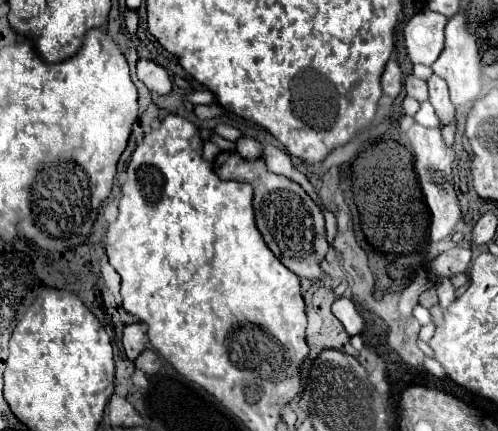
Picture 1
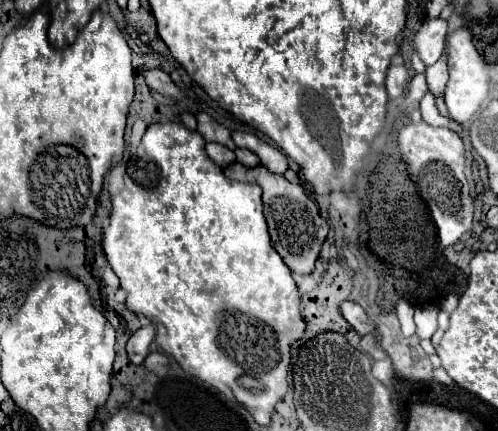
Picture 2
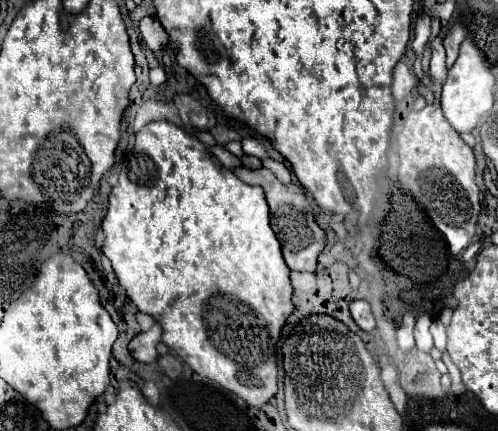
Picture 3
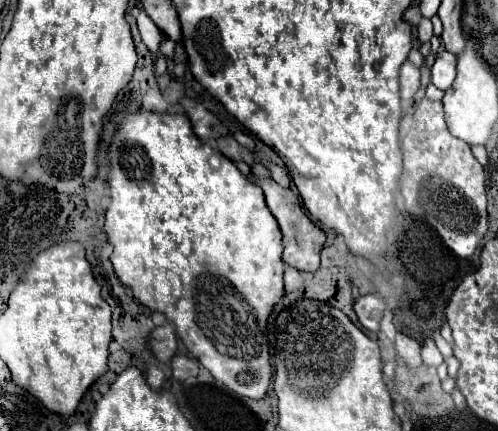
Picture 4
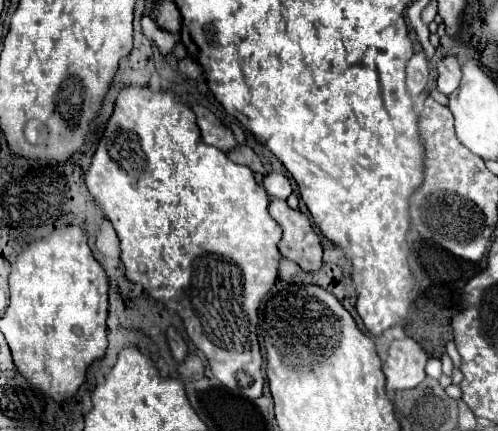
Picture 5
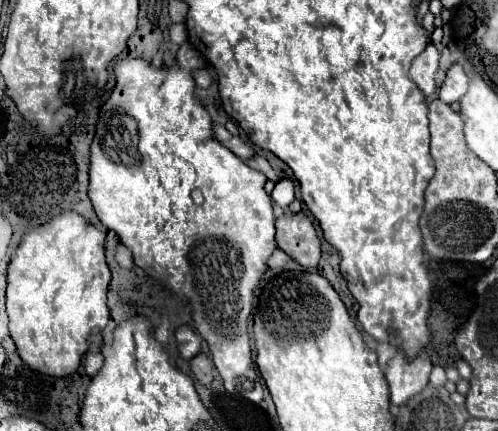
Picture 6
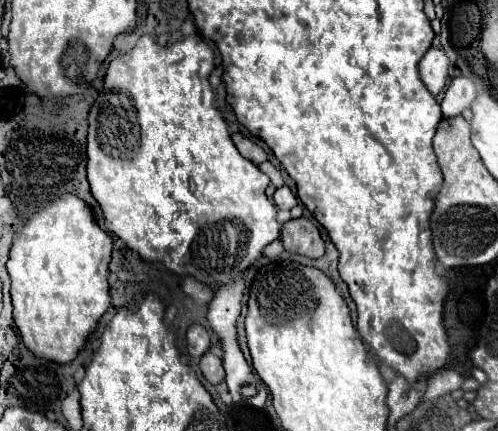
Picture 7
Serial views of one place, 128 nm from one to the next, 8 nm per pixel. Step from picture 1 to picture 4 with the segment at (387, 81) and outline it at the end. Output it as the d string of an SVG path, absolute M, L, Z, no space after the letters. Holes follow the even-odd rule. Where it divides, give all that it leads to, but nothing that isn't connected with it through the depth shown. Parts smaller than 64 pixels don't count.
M406 60L400 68L400 96L404 100L414 98L420 88L420 70L410 60Z

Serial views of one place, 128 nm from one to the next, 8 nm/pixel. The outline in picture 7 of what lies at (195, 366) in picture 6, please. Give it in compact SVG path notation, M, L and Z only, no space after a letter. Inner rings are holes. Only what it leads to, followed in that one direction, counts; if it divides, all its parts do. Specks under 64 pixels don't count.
M206 352L200 358L200 370L204 374L204 378L210 384L220 384L224 380L224 366L222 366L222 356L218 356L218 352Z

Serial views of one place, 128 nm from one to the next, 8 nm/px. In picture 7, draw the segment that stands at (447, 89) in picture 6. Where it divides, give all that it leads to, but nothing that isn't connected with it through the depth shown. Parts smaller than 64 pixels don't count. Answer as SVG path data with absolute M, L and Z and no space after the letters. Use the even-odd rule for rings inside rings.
M460 76L460 78L454 78L444 94L444 100L442 100L442 114L444 118L454 118L454 116L460 116L466 108L472 106L472 102L476 100L476 86L472 80Z

